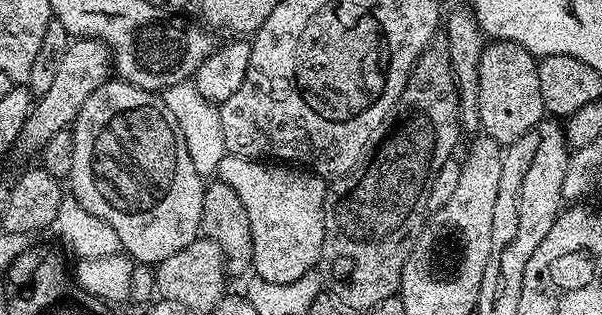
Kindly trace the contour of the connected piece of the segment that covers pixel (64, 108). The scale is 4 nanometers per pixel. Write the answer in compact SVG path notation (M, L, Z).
M77 38L68 44L68 50L62 57L53 84L49 92L37 98L32 105L29 116L25 120L25 128L21 128L18 149L42 151L45 144L57 132L68 129L81 112L81 104L101 88L101 84L109 81L113 74L111 51L105 42L97 38Z

